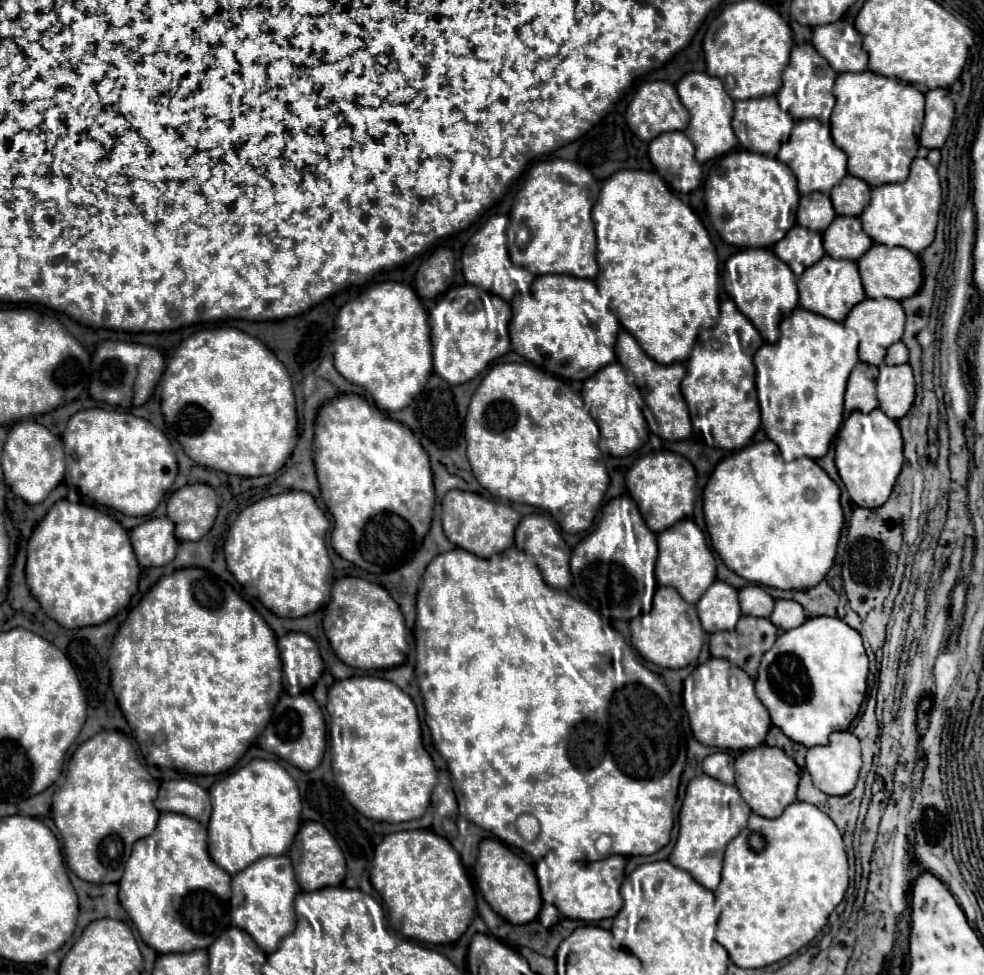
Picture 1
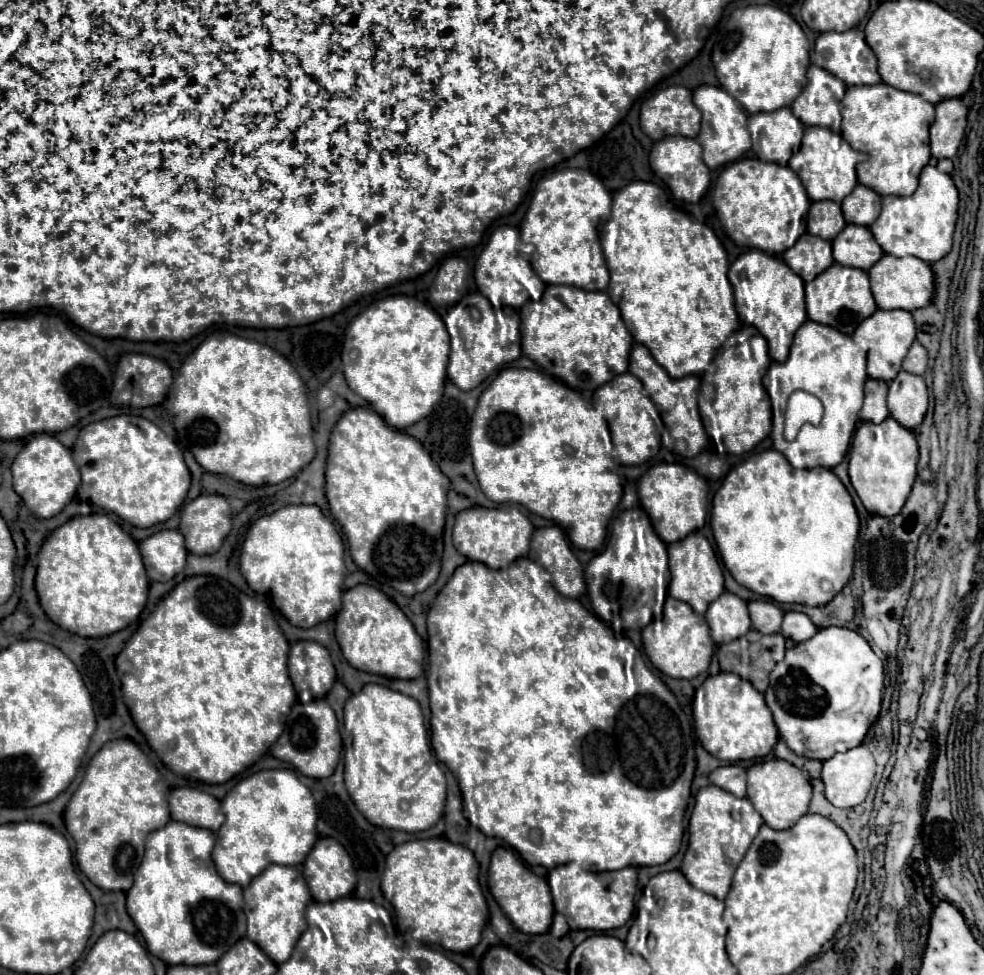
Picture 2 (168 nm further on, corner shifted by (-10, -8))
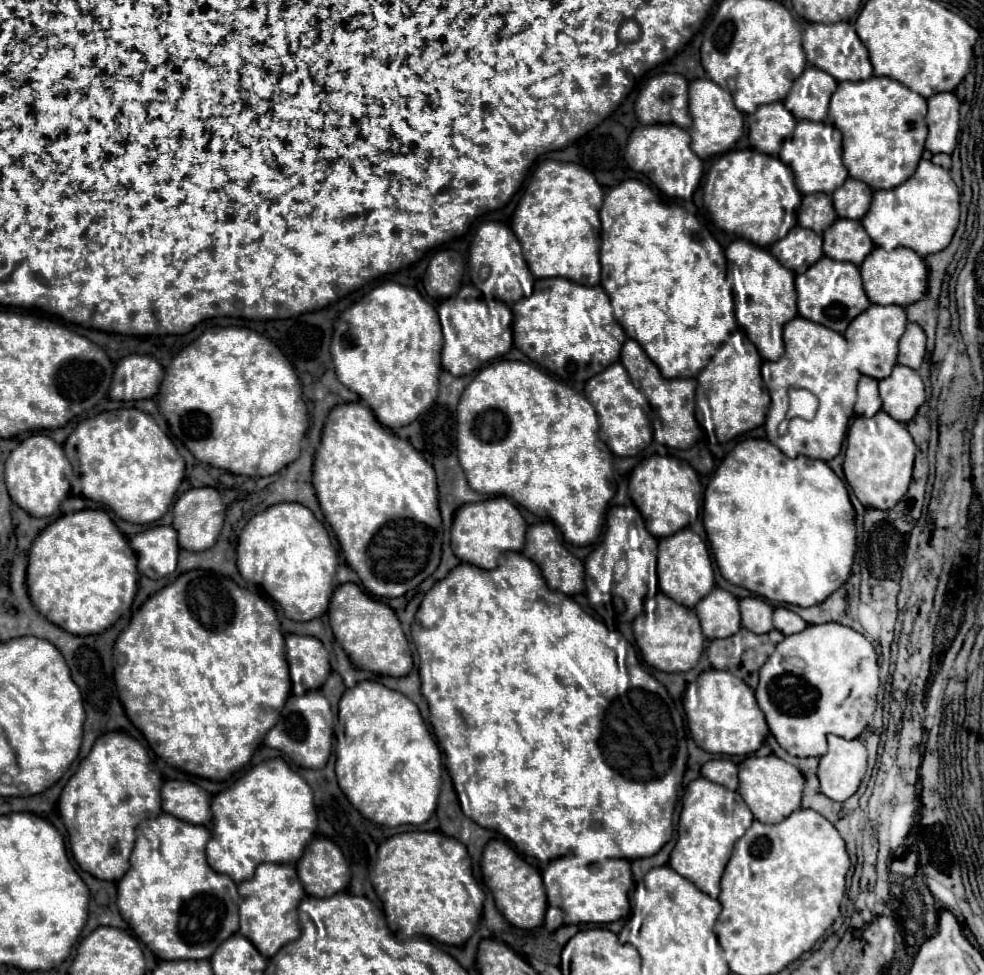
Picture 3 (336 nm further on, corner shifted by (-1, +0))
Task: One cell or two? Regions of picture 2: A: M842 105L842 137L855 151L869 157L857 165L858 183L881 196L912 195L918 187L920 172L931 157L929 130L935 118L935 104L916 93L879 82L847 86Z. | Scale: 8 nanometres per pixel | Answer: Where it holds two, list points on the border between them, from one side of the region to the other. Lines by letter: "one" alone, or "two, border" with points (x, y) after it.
A: one

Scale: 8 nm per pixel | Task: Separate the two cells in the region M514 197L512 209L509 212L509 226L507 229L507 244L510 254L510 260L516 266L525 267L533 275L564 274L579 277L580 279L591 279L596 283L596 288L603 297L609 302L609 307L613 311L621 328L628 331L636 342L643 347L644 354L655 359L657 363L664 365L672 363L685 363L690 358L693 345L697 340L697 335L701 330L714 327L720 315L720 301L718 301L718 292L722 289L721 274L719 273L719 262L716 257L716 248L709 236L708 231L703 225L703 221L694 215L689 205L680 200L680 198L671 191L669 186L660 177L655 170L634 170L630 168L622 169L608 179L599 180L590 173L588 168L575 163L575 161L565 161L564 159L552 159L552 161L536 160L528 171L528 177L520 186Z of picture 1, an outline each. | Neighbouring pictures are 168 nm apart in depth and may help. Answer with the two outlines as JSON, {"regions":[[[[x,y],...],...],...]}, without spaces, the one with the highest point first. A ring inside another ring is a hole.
{"regions":[[[[536,160],[509,212],[507,244],[512,263],[525,267],[535,276],[564,274],[593,280],[600,268],[591,212],[601,184],[588,168],[575,161]]],[[[626,168],[608,176],[608,179],[602,180],[600,194],[597,196],[596,204],[592,208],[591,216],[596,233],[597,262],[600,268],[600,272],[598,272],[593,281],[596,283],[596,288],[598,288],[601,295],[608,299],[609,307],[614,315],[616,315],[616,318],[618,318],[618,322],[621,323],[621,328],[628,331],[636,339],[640,347],[643,347],[644,354],[655,359],[657,363],[664,365],[685,363],[690,358],[697,335],[699,335],[701,330],[714,327],[717,323],[718,315],[720,315],[718,292],[722,289],[722,280],[719,273],[719,259],[716,257],[716,248],[712,244],[713,242],[708,231],[705,229],[705,225],[702,223],[703,221],[698,219],[698,215],[694,215],[694,211],[692,211],[689,205],[683,203],[677,194],[671,191],[669,186],[660,177],[660,174],[655,172],[654,169],[634,170]]]]}

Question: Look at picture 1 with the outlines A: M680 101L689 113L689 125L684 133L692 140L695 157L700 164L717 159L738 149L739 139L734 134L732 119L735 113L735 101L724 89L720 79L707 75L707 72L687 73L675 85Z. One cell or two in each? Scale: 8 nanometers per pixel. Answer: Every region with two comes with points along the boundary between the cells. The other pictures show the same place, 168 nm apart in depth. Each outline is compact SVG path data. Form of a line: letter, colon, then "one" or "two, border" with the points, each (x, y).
A: one

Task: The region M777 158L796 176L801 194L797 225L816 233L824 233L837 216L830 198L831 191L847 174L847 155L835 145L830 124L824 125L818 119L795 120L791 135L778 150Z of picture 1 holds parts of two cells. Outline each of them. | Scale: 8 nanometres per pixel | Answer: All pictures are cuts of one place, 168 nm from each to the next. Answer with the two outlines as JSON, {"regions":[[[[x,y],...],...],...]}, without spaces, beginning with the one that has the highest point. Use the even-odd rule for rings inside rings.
{"regions":[[[[818,119],[795,120],[791,135],[778,150],[777,158],[796,176],[801,195],[815,192],[831,194],[832,189],[847,174],[847,155],[835,145],[830,124],[824,125]]],[[[822,192],[801,195],[797,211],[797,225],[820,234],[831,226],[837,216],[830,194]]]]}

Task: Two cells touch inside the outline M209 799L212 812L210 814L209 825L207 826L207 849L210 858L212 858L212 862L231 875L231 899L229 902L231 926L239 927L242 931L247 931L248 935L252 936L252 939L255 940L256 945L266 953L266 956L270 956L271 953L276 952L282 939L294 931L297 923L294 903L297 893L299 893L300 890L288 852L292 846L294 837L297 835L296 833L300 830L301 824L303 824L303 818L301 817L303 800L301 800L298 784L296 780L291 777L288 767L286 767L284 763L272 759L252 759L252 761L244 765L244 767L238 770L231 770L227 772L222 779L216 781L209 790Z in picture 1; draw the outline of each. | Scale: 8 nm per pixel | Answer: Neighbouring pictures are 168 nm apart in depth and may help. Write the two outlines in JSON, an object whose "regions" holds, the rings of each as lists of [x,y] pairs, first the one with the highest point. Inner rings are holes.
{"regions":[[[[252,759],[238,770],[231,770],[216,781],[209,790],[212,812],[207,826],[207,849],[218,867],[231,876],[238,874],[265,856],[288,854],[296,833],[303,824],[303,800],[296,780],[289,774],[288,767],[272,759]]],[[[288,854],[261,857],[231,876],[231,926],[247,931],[266,956],[275,953],[282,939],[296,927],[294,903],[300,890],[290,861]]]]}

